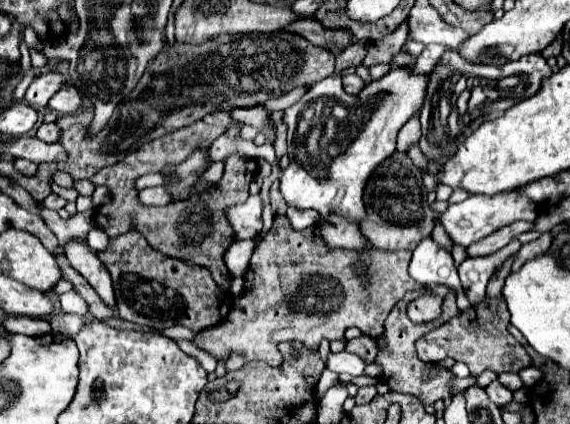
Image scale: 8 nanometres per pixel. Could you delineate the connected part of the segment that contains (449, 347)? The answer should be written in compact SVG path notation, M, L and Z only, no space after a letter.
M486 297L482 303L468 307L466 311L446 321L442 327L420 337L416 341L418 357L426 363L440 363L448 357L462 361L470 367L472 377L478 377L484 371L494 371L496 375L506 371L518 373L530 367L532 359L526 353L526 349L508 333L508 323L510 323L510 313L504 303L504 297L498 299Z

